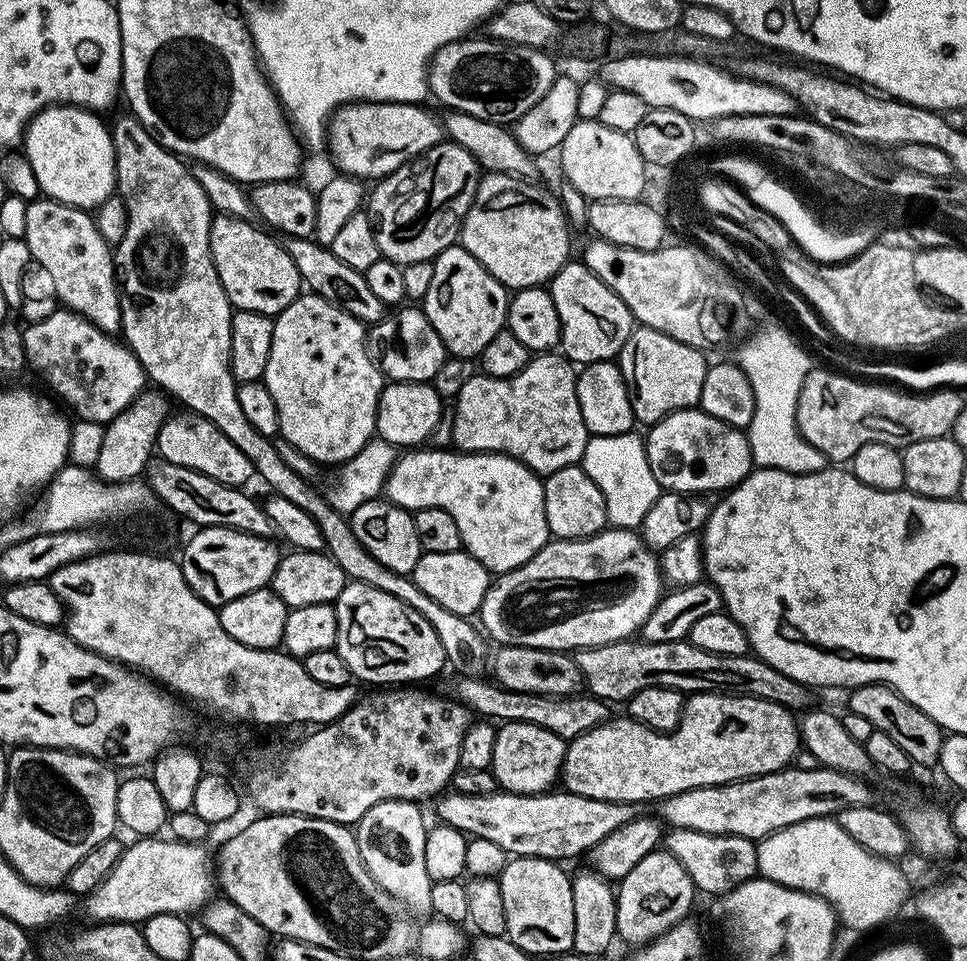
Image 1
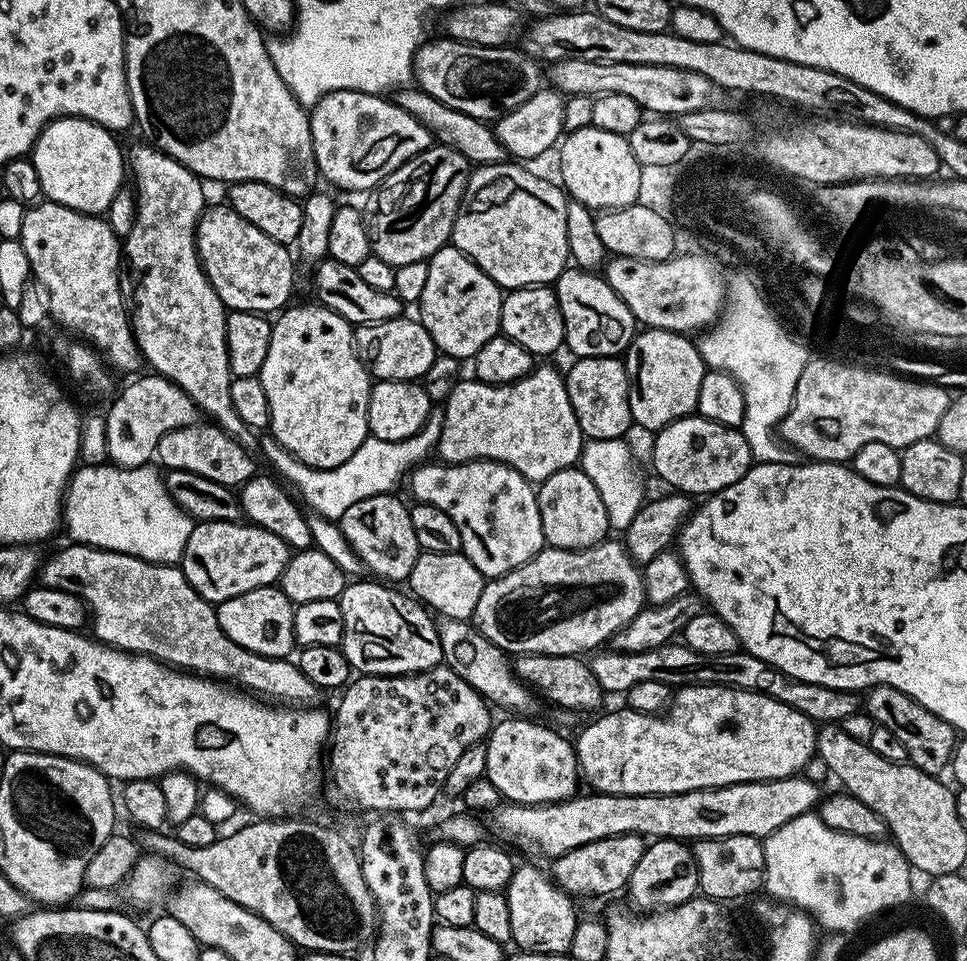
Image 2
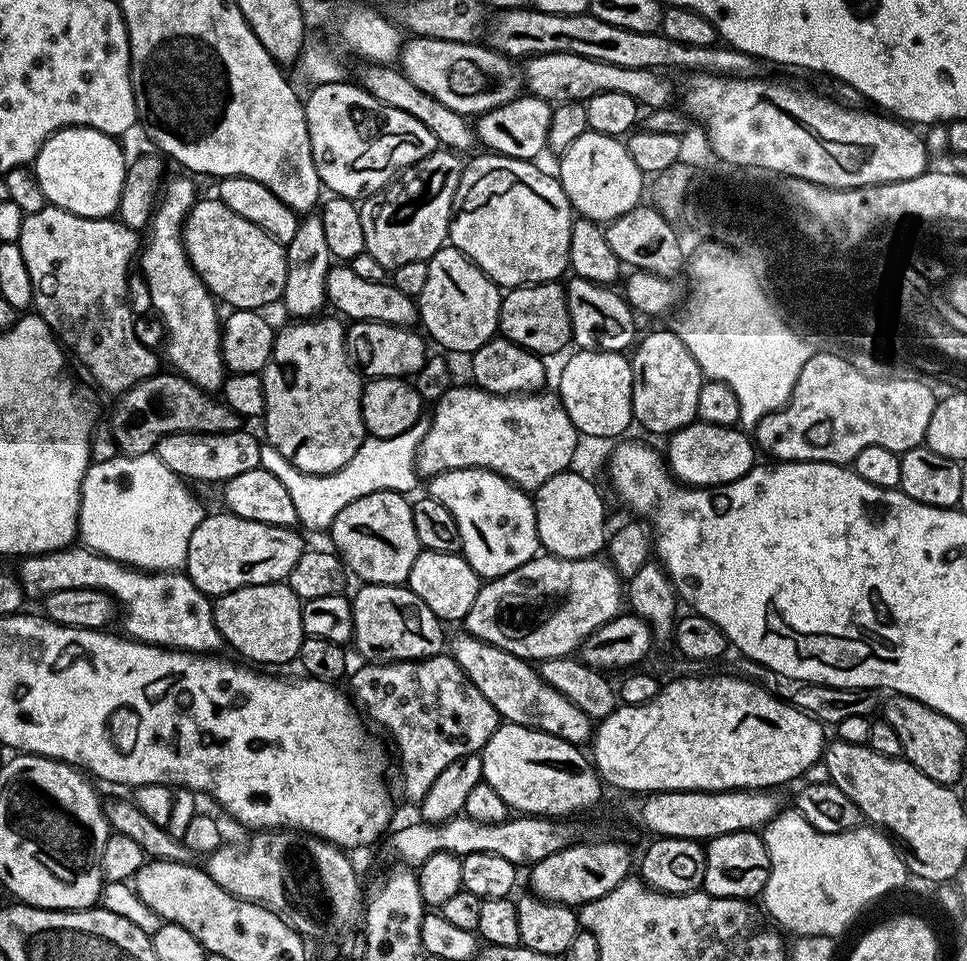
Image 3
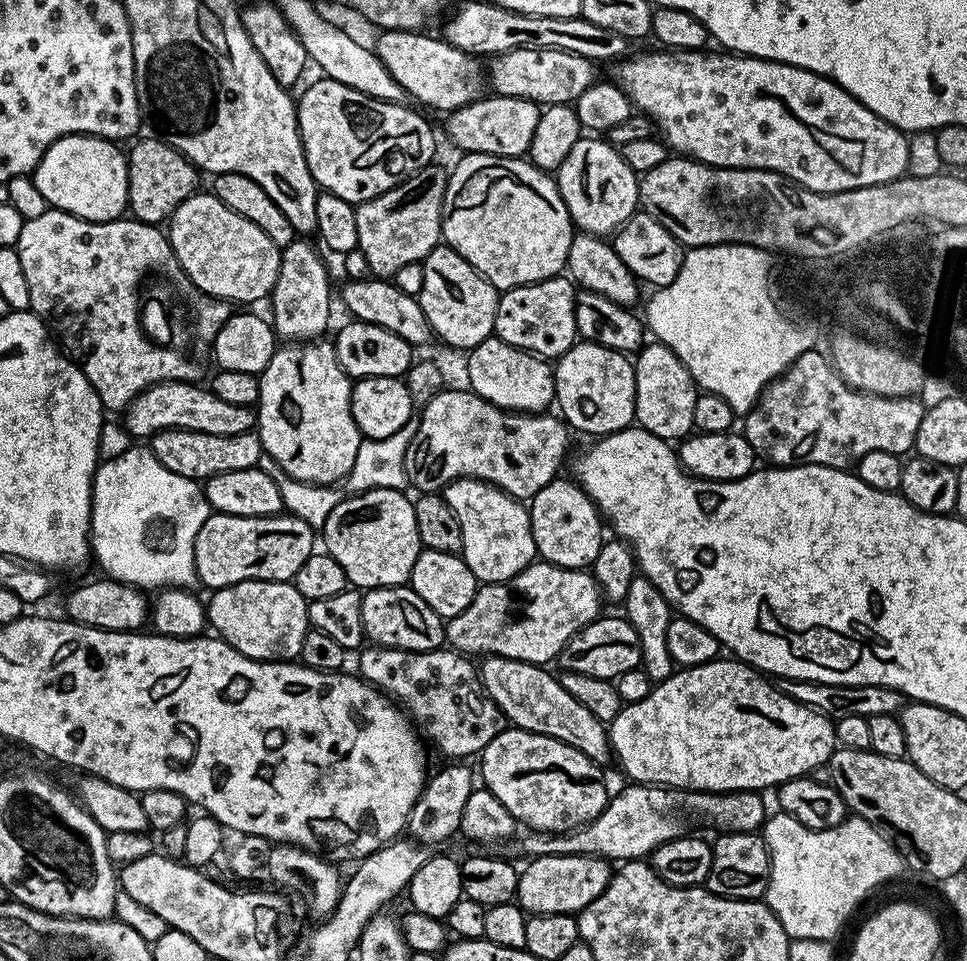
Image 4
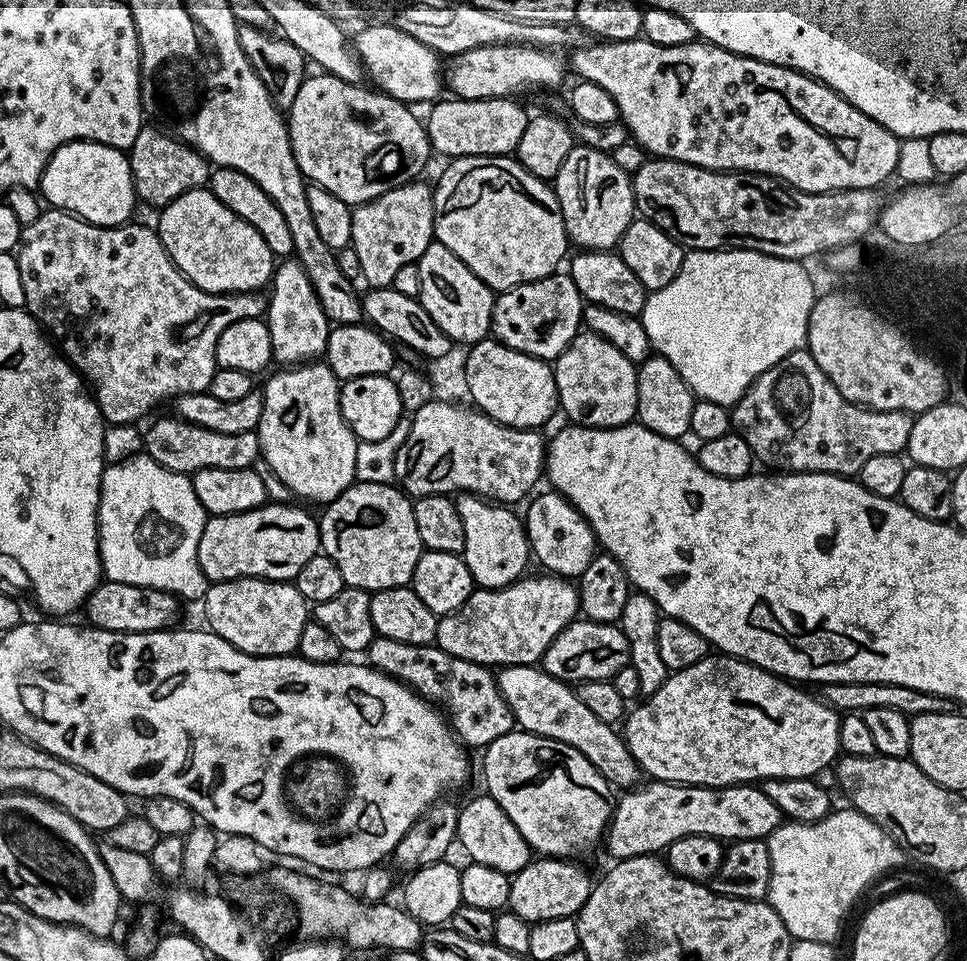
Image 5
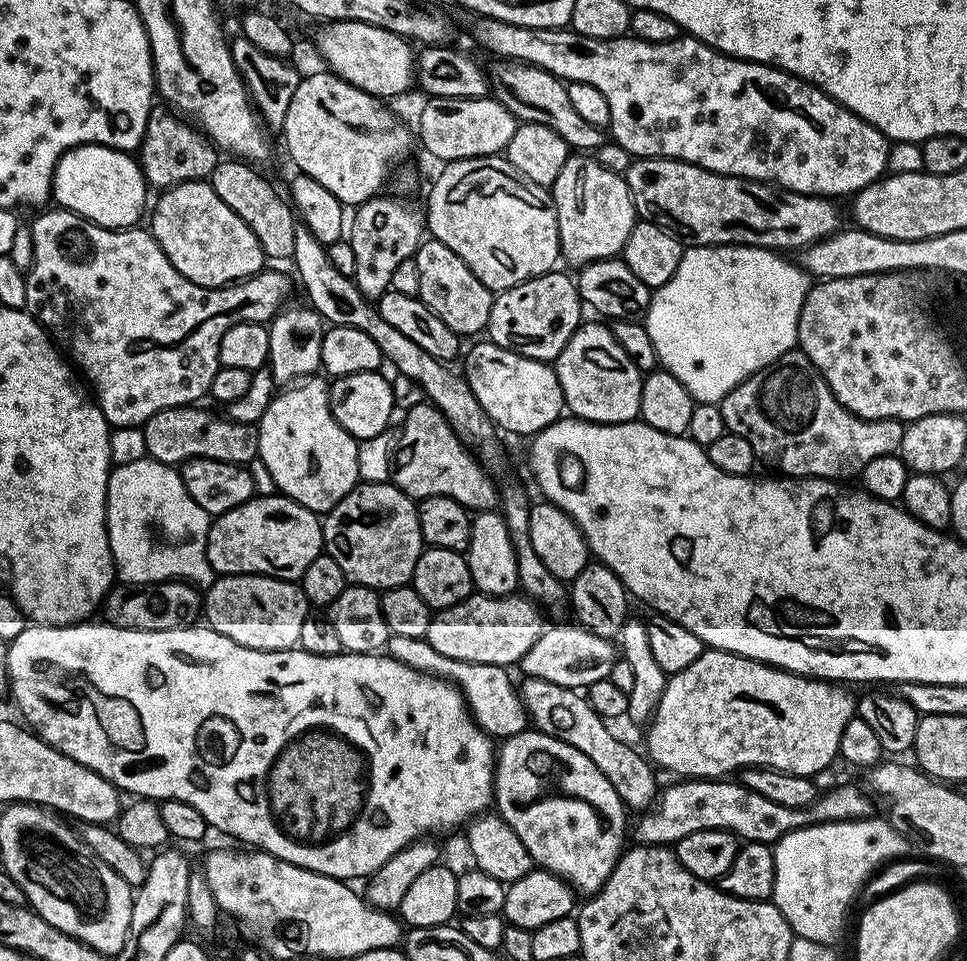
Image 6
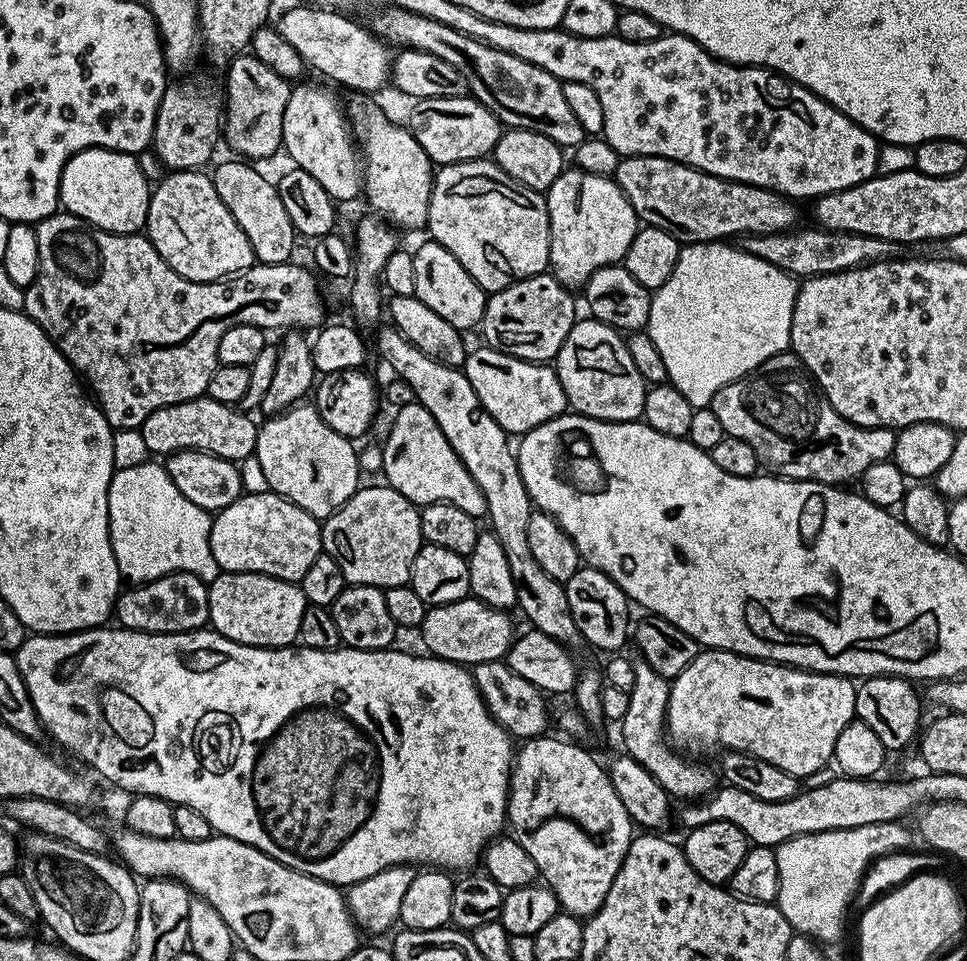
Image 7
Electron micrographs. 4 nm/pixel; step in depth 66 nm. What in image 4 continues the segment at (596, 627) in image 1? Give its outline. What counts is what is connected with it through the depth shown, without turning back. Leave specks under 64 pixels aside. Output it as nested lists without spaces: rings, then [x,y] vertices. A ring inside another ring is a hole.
[[[533,562],[514,578],[500,584],[486,584],[476,589],[474,602],[462,614],[446,620],[446,640],[455,651],[472,658],[505,656],[522,662],[548,666],[584,627],[601,615],[600,586],[591,571],[583,568],[563,568],[543,562]]]

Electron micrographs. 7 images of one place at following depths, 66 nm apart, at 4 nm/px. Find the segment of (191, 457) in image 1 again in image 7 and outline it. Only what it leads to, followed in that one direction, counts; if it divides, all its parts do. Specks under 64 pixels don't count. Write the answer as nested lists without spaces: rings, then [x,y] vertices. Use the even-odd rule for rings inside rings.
[[[205,394],[193,400],[162,406],[158,410],[154,410],[150,414],[150,418],[142,421],[139,430],[142,434],[142,439],[146,441],[146,450],[156,458],[167,458],[173,452],[209,452],[218,458],[241,462],[240,460],[244,459],[247,461],[256,450],[258,424],[257,421],[252,421],[248,416],[251,415],[247,411],[230,404],[218,402]]]

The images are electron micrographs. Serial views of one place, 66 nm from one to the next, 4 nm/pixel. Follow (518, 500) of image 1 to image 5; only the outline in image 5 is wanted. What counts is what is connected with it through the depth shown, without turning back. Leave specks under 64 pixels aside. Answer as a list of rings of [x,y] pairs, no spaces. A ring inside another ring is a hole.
[[[460,494],[455,497],[458,506],[458,514],[462,514],[462,526],[466,526],[466,546],[463,550],[464,561],[470,570],[473,581],[481,588],[505,588],[513,584],[515,580],[525,575],[528,560],[530,564],[530,549],[528,546],[528,535],[524,533],[524,521],[519,515],[516,516],[511,507],[497,504],[483,496],[471,494]]]

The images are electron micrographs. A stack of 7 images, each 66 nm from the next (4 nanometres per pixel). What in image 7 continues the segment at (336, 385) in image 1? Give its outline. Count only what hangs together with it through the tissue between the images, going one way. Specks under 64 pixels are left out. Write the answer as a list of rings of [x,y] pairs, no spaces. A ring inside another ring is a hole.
[[[297,402],[278,416],[265,419],[256,433],[254,459],[262,466],[269,489],[315,520],[325,521],[361,487],[358,448],[353,441],[330,430],[315,403]]]

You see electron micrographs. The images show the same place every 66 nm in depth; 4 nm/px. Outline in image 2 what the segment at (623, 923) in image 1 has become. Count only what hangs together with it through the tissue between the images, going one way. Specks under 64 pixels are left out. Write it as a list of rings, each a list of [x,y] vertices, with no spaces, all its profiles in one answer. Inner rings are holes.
[[[653,839],[645,847],[642,858],[638,858],[634,874],[630,874],[626,896],[632,899],[633,909],[647,914],[659,912],[662,908],[673,908],[675,904],[693,899],[699,887],[698,866],[691,847],[683,840]]]

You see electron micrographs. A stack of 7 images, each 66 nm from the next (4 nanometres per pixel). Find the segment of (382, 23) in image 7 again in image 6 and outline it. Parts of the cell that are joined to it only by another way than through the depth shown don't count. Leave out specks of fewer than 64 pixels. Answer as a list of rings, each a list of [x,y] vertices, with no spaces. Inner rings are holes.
[[[500,62],[497,65],[497,68],[490,72],[491,95],[499,104],[506,106],[506,110],[510,110],[510,114],[514,114],[517,121],[550,126],[550,130],[559,134],[572,150],[595,150],[606,142],[605,129],[590,126],[590,122],[584,121],[579,114],[574,114],[568,84],[560,77],[551,76],[546,70],[532,64]]]

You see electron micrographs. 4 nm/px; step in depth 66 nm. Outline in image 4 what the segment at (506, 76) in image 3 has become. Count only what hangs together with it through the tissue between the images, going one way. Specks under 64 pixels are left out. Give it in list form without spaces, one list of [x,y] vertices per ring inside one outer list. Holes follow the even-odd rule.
[[[385,32],[374,43],[376,57],[390,70],[394,82],[406,90],[413,101],[437,108],[443,114],[451,114],[457,108],[481,99],[486,88],[486,76],[482,64],[469,52],[458,50],[439,35],[428,36],[424,32]]]

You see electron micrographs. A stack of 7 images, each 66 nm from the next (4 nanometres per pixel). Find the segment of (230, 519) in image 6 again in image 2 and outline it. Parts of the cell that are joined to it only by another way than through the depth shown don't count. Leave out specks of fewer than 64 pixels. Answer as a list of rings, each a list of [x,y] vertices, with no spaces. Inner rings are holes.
[[[202,520],[192,525],[179,567],[184,569],[184,577],[197,594],[215,606],[255,588],[275,585],[288,565],[289,555],[290,549],[285,540],[251,522]]]

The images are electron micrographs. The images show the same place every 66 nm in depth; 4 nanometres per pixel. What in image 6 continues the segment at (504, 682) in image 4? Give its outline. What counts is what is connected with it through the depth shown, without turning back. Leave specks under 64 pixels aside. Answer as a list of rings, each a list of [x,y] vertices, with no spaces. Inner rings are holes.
[[[527,677],[519,681],[520,695],[528,710],[531,727],[537,732],[545,732],[548,736],[558,738],[574,750],[582,750],[602,774],[606,774],[606,782],[614,786],[618,798],[625,809],[644,810],[657,799],[656,788],[657,769],[643,751],[631,748],[624,740],[619,740],[611,732],[609,725],[588,704],[587,699],[575,688],[563,688],[540,681],[536,677]],[[522,681],[522,682],[521,682]]]

